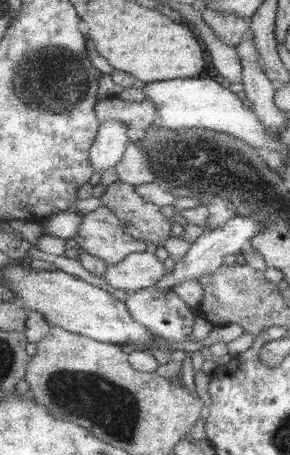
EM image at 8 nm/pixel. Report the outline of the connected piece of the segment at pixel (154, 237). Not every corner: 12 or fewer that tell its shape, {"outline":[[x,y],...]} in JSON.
{"outline":[[120,179],[100,197],[124,229],[161,245],[172,223]]}

